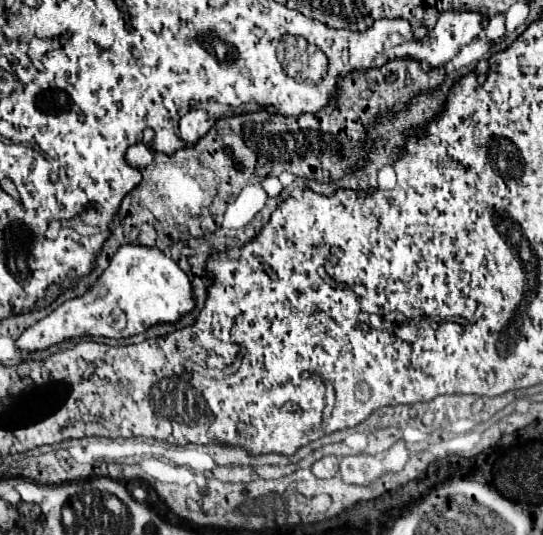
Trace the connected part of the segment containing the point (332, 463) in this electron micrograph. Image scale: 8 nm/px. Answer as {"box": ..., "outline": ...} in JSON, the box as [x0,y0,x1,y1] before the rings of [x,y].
{"box":[311,455,339,479],"outline":[[[327,455],[323,459],[319,459],[317,463],[313,463],[311,467],[313,475],[319,477],[319,479],[329,479],[329,477],[335,477],[337,471],[339,471],[339,459],[333,457],[333,455]]]}

